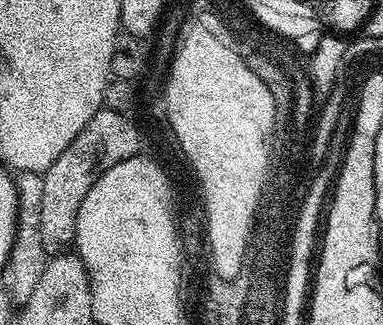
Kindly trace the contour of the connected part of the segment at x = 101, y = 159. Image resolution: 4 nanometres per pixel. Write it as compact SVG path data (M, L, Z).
M116 110L95 114L90 120L90 124L86 124L86 128L82 128L82 132L78 132L78 136L74 136L70 148L66 148L66 152L62 152L62 156L58 156L58 160L54 160L54 164L50 164L50 168L44 171L44 179L42 180L42 248L46 248L49 256L67 254L73 249L76 240L76 225L78 224L78 208L82 208L82 200L86 200L86 192L90 192L90 188L98 180L98 176L102 176L110 168L114 168L114 164L126 160L139 148L141 131L139 125L130 123Z

